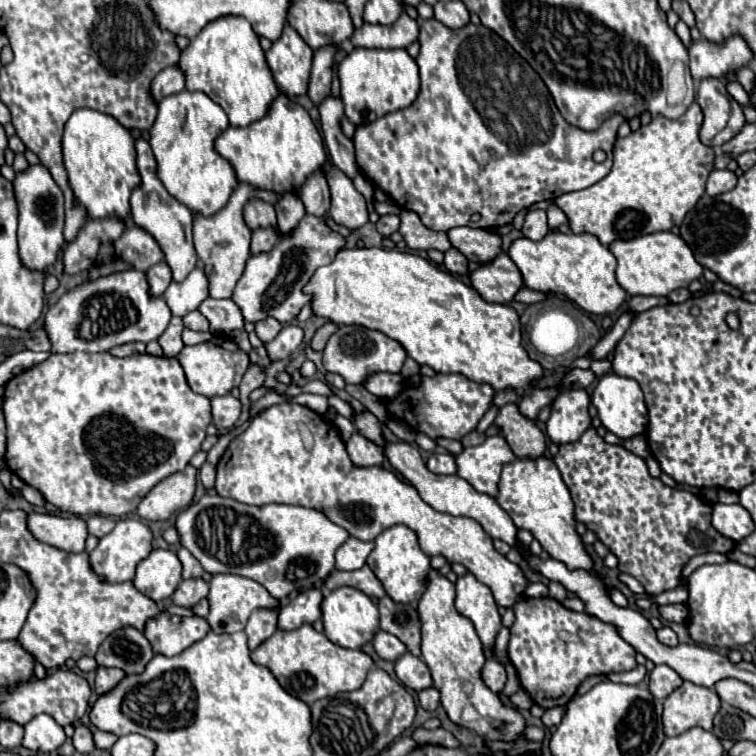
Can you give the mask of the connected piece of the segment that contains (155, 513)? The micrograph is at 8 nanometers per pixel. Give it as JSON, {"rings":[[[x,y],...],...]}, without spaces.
{"rings":[[[186,465],[184,471],[178,471],[162,479],[146,497],[140,501],[136,513],[146,521],[164,521],[172,513],[186,509],[192,503],[196,489],[196,469]]]}

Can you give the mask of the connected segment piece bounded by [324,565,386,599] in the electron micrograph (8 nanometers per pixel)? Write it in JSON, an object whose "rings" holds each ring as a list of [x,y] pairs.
{"rings":[[[364,565],[362,569],[356,569],[356,571],[332,571],[326,581],[324,581],[324,587],[328,591],[334,591],[338,587],[354,587],[354,589],[360,589],[362,593],[366,593],[368,597],[384,597],[384,587],[382,583],[378,581],[378,577],[372,573],[372,569],[368,565]]]}

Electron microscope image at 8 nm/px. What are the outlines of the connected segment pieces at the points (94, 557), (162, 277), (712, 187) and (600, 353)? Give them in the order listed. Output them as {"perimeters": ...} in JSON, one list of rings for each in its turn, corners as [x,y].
{"perimeters":[[[[120,519],[116,523],[116,527],[104,535],[98,543],[98,547],[90,553],[90,565],[94,569],[94,573],[98,577],[102,577],[104,581],[110,583],[124,583],[124,581],[132,581],[134,579],[134,569],[136,563],[144,557],[148,557],[148,553],[152,551],[152,531],[138,519]]],[[[160,261],[158,265],[154,265],[146,275],[148,275],[148,283],[150,283],[150,293],[152,295],[162,295],[164,289],[172,283],[170,267],[164,261]]],[[[714,169],[714,171],[710,173],[710,177],[708,177],[706,193],[708,193],[708,195],[720,195],[720,193],[724,193],[724,191],[734,189],[734,185],[736,185],[736,175],[734,175],[732,171],[728,171],[728,169],[716,171],[716,169]]],[[[624,311],[624,313],[618,317],[618,321],[614,323],[614,327],[610,329],[610,333],[606,333],[606,335],[600,339],[600,343],[592,349],[590,355],[592,355],[594,359],[604,359],[604,357],[616,347],[616,343],[622,339],[622,335],[624,335],[626,329],[630,327],[632,319],[634,319],[634,313]]]]}

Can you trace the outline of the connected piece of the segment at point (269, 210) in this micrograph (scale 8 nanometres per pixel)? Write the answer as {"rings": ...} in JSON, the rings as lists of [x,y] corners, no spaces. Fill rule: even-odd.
{"rings":[[[252,199],[244,205],[244,221],[246,225],[254,231],[254,229],[268,229],[268,227],[276,227],[276,211],[274,205],[260,201],[260,199]]]}

